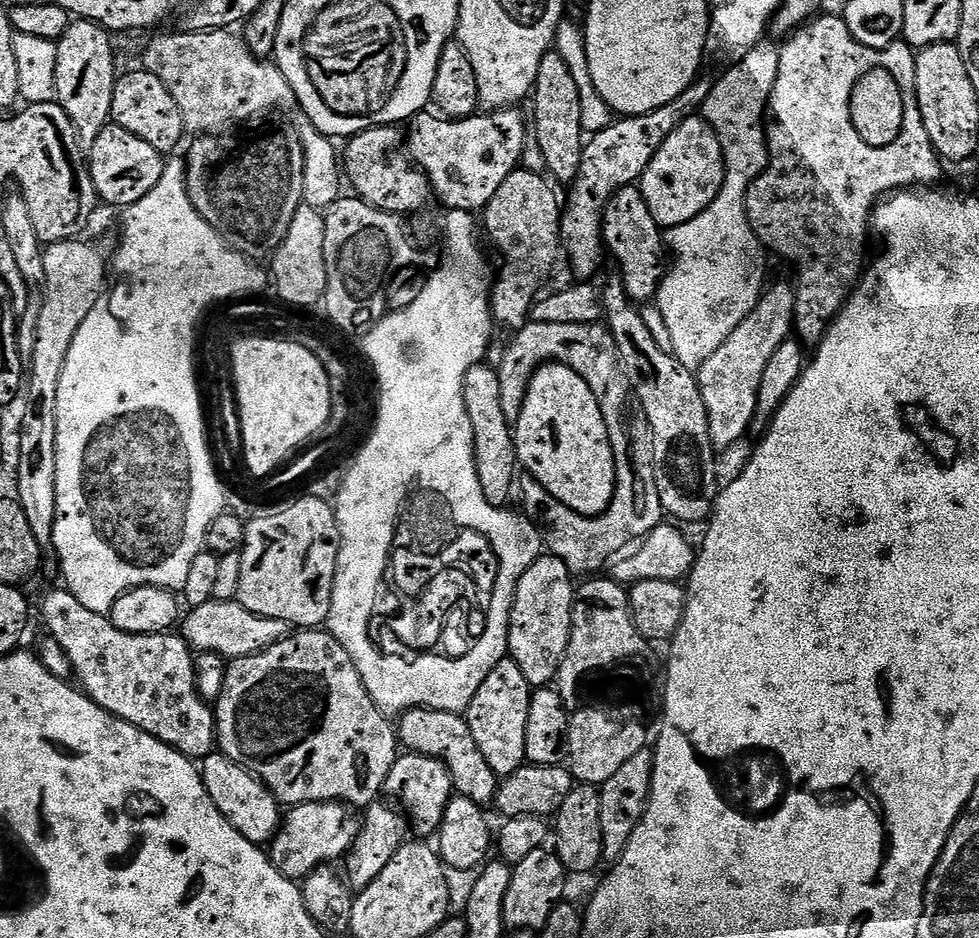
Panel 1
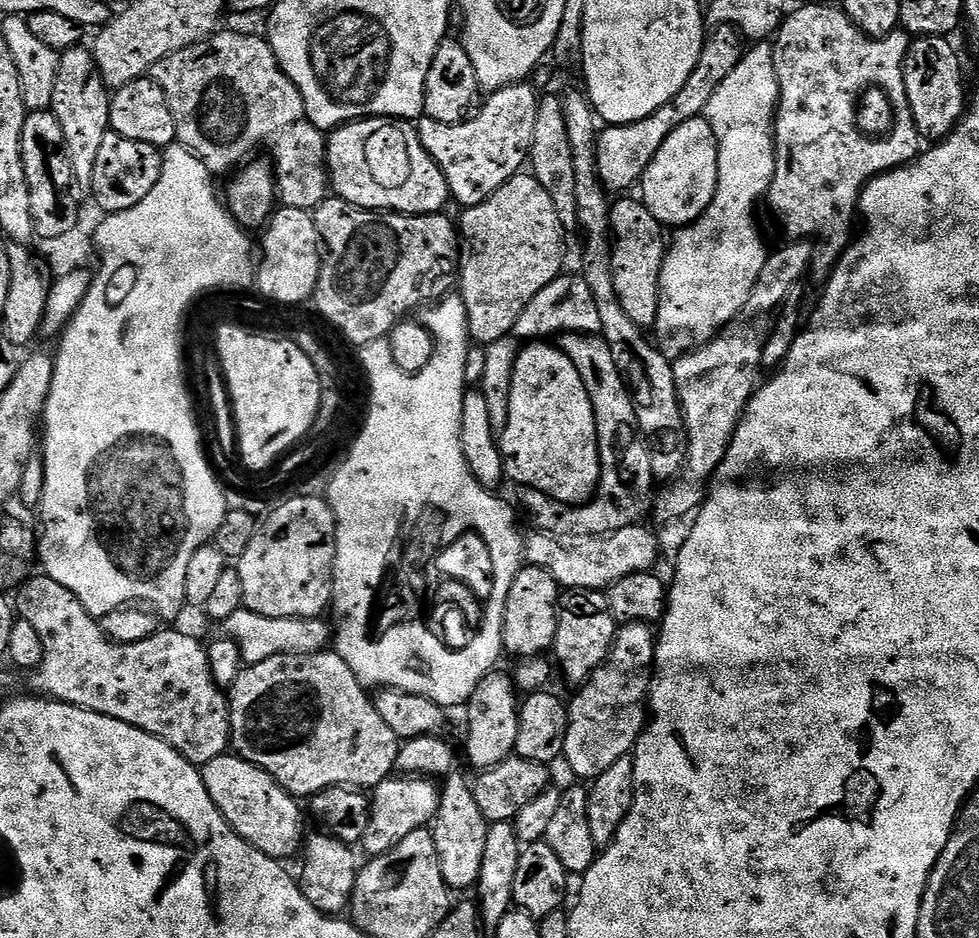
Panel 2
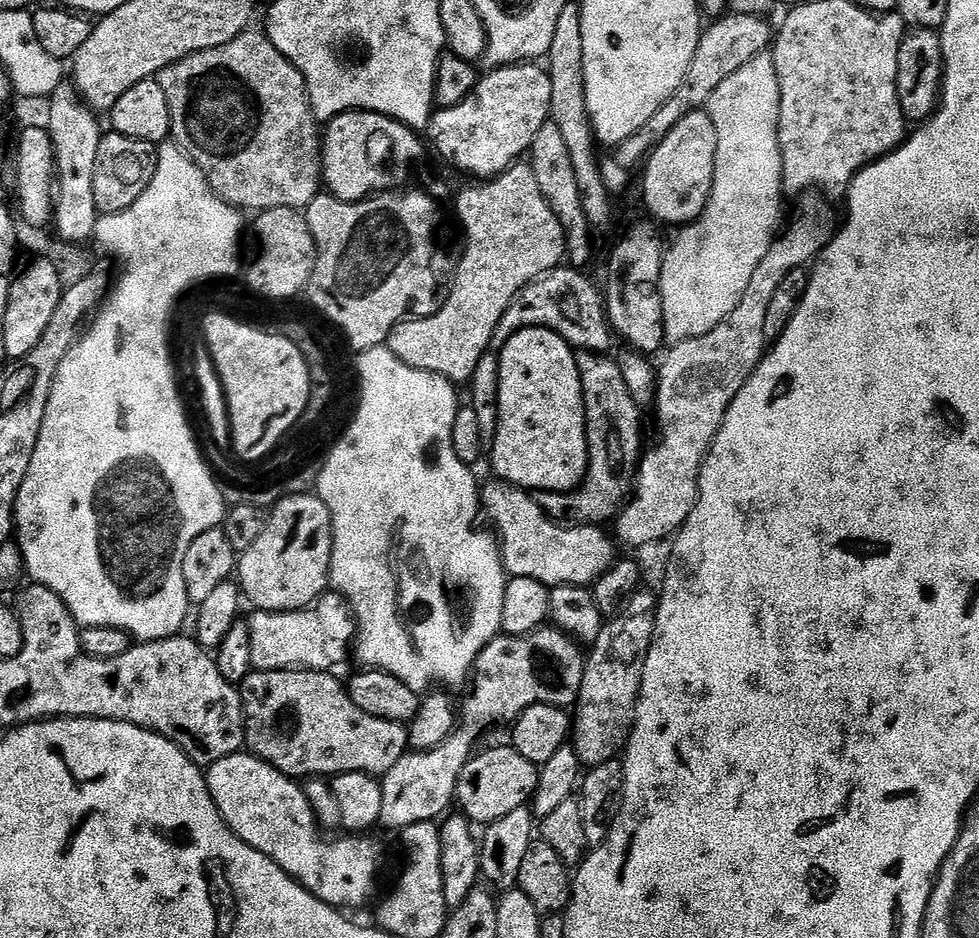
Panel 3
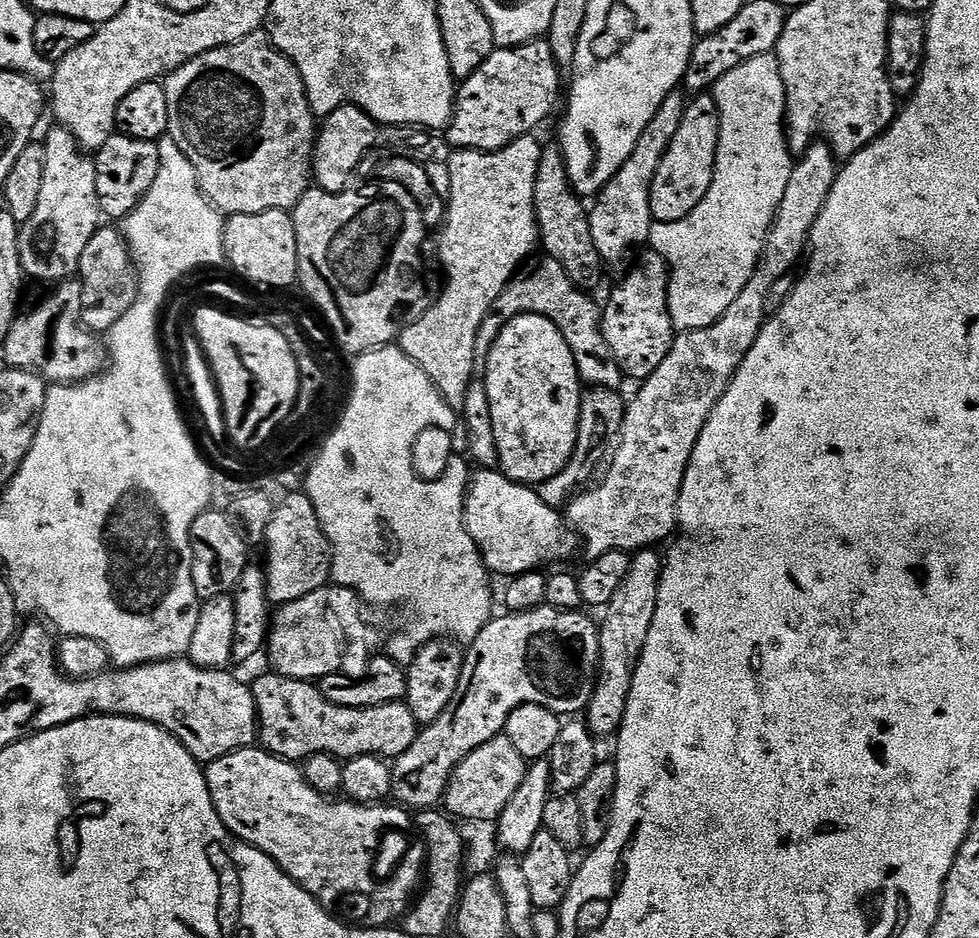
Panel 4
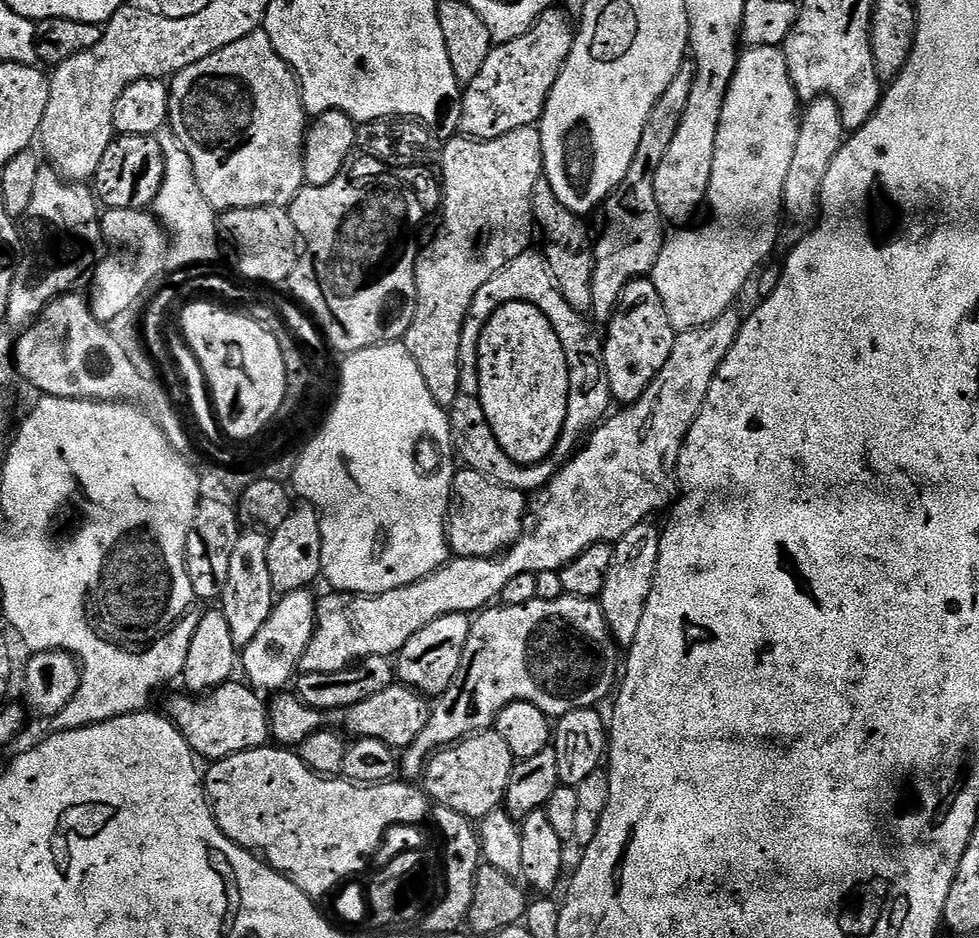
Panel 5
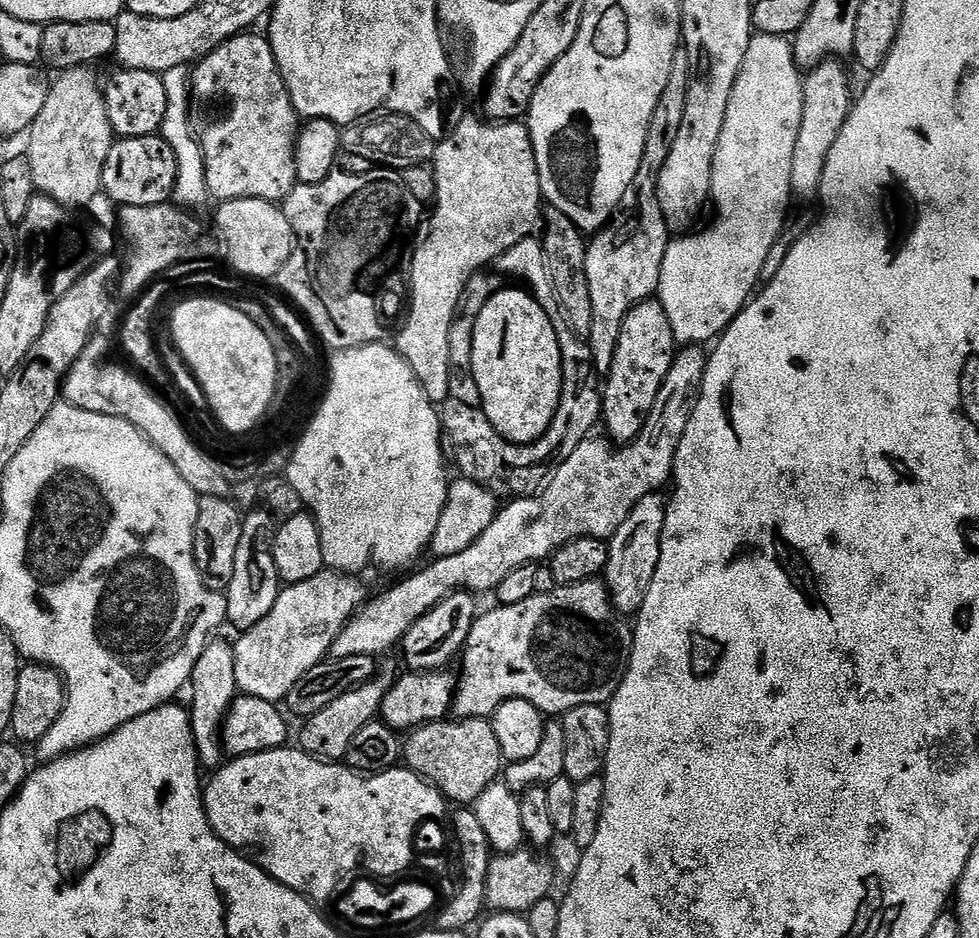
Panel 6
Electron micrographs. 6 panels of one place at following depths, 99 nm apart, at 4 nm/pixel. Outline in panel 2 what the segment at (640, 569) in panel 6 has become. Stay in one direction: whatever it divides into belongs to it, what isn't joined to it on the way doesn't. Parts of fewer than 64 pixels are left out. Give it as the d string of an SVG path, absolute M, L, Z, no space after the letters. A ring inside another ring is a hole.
M624 622L616 629L616 637L607 660L595 668L592 677L579 685L577 694L568 704L568 725L566 726L566 746L562 757L568 763L570 771L580 782L597 780L618 758L632 756L636 743L644 732L644 726L650 716L649 700L652 690L652 677L656 666L656 637L653 625L639 622Z

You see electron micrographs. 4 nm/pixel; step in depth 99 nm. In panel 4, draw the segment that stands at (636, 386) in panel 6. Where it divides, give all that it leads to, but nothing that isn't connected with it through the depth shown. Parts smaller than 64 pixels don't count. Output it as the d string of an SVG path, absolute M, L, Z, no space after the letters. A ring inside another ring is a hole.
M651 250L641 251L639 256L627 269L629 272L625 274L624 281L613 290L612 297L606 302L603 301L600 313L602 334L606 338L606 346L610 346L610 354L614 354L621 373L627 379L629 376L630 379L636 380L635 382L647 380L650 374L654 374L654 370L658 370L658 366L662 366L662 358L670 354L670 346L678 335L678 329L672 325L668 309L668 263L664 261L663 256Z

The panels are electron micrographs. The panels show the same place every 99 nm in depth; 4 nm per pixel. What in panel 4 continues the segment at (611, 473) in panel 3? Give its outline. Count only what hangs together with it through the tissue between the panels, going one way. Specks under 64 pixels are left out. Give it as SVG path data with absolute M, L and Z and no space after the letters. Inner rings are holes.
M589 387L583 393L580 406L580 421L578 422L578 438L576 439L574 454L570 458L570 462L566 462L563 470L554 478L547 480L539 489L539 494L546 502L546 506L557 510L563 509L570 503L573 496L583 492L585 488L593 483L594 477L605 459L604 439L607 436L615 437L624 421L626 400L625 397L620 397L620 394L619 391L611 388L593 387ZM600 459L602 459L601 464ZM596 467L598 467L597 472Z

